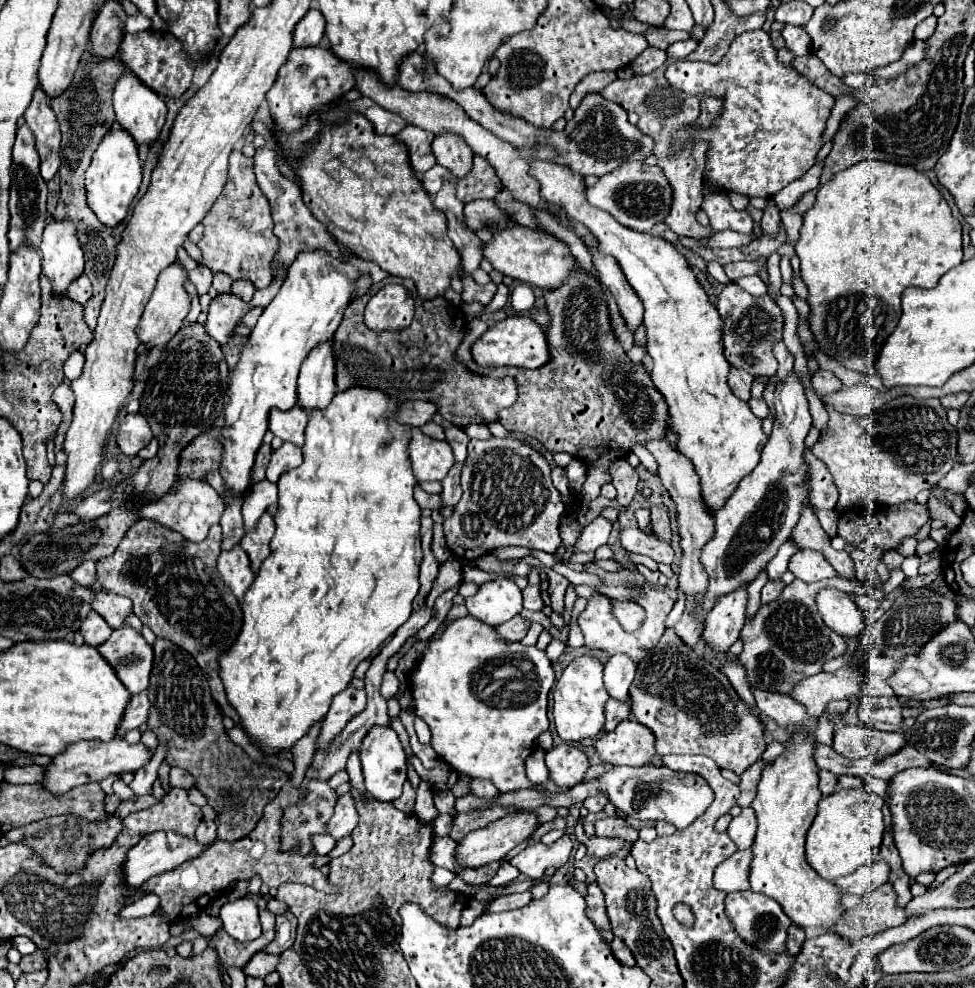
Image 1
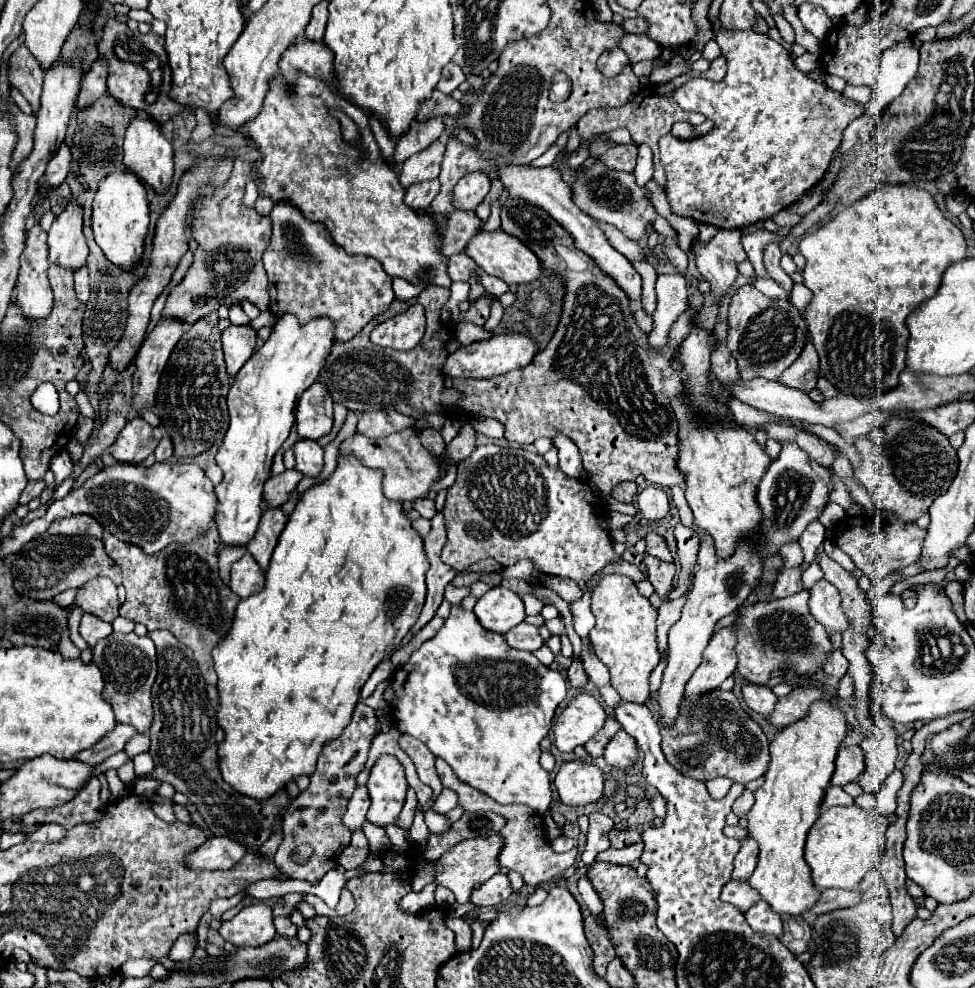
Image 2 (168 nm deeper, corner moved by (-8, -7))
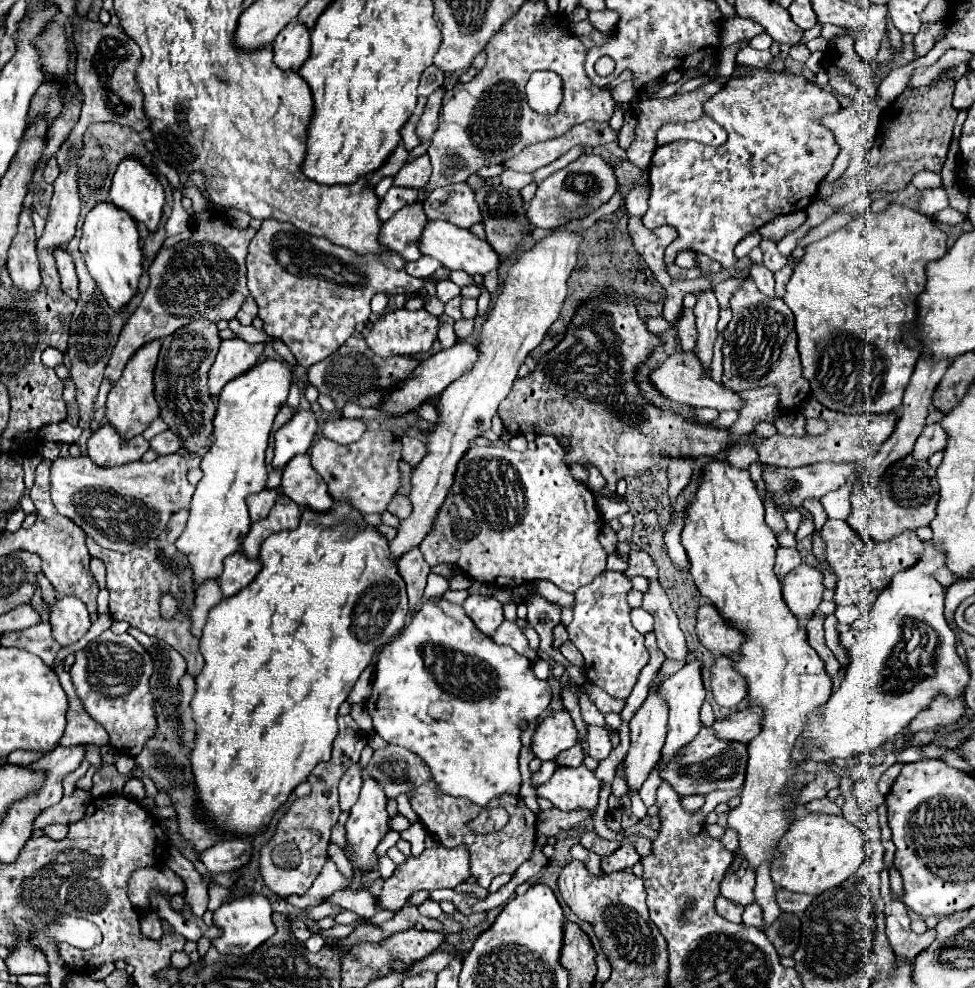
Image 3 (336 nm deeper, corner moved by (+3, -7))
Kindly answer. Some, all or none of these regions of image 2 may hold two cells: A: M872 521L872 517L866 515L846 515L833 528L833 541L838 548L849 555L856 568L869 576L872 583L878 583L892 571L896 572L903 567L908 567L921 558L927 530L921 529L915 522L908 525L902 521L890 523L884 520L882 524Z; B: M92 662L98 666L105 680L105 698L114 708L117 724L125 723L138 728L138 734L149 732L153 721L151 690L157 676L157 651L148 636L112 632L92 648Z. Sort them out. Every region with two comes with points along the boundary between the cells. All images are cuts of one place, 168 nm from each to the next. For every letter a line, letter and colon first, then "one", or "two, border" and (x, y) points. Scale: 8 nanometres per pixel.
A: one
B: one

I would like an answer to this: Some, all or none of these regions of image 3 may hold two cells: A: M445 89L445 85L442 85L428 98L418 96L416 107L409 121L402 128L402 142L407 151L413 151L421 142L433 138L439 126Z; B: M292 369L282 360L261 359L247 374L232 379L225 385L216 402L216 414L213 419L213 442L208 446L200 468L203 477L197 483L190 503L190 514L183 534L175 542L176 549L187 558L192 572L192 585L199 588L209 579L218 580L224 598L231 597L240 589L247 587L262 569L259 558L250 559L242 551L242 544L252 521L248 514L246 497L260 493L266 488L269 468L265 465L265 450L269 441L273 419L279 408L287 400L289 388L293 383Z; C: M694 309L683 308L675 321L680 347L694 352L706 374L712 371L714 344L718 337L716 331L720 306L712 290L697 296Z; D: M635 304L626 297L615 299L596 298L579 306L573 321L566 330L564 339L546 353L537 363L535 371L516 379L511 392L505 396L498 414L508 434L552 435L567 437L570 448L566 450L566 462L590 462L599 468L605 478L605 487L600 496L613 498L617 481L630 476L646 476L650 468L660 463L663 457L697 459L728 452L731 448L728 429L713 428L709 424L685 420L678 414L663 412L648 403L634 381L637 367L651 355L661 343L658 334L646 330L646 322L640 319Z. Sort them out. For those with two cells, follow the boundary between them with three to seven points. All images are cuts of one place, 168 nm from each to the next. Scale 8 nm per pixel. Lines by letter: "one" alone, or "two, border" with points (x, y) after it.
A: two, border (427, 98), (423, 112), (415, 127), (416, 134), (422, 141)
B: two, border (240, 549), (232, 552), (222, 562), (223, 566), (217, 577), (218, 579)
C: two, border (693, 309), (697, 334), (695, 336), (694, 351)
D: one

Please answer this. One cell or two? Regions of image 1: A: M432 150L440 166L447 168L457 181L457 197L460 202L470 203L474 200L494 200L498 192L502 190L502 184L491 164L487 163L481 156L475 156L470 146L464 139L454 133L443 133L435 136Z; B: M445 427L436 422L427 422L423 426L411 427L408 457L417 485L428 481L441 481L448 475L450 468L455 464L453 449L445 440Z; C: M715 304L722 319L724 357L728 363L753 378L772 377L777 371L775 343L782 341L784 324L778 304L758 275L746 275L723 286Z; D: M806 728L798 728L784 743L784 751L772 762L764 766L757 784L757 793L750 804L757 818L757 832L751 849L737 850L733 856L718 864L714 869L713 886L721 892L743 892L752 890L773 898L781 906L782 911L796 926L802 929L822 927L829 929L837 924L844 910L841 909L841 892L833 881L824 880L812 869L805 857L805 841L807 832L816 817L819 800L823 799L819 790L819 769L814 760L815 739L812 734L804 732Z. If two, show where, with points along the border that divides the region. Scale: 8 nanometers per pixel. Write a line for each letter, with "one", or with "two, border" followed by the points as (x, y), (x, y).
A: two, border (474, 155), (468, 173), (456, 180)
B: two, border (419, 427), (426, 435), (444, 440)
C: two, border (734, 282), (752, 295), (767, 293)
D: two, border (751, 848), (751, 859), (747, 872), (750, 888)

